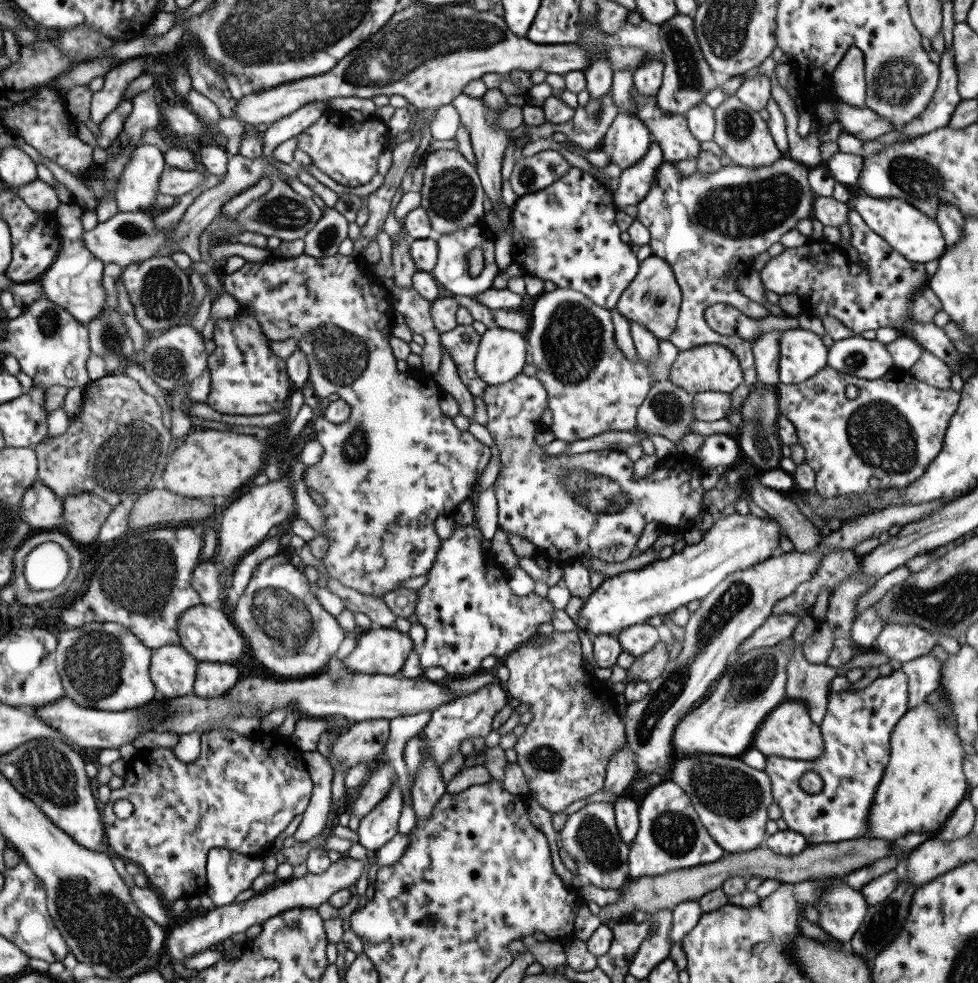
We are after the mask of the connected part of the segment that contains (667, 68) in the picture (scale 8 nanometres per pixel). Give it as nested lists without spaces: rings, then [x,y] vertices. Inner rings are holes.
[[[675,13],[673,18],[669,18],[669,22],[663,22],[658,26],[658,30],[663,71],[661,86],[654,100],[660,111],[670,115],[683,115],[691,107],[701,103],[703,97],[716,87],[716,82],[697,46],[692,15]]]

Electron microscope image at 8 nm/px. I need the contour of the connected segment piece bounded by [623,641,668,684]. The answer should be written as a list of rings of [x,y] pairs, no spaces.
[[[658,642],[649,652],[645,652],[634,658],[633,663],[626,669],[624,684],[629,681],[645,681],[657,678],[662,673],[667,662],[668,652],[665,650],[665,644]]]

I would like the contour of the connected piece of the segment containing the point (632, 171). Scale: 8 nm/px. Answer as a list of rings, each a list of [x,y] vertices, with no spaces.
[[[650,137],[647,153],[635,165],[624,169],[619,174],[616,190],[612,191],[612,199],[616,208],[636,205],[651,188],[657,166],[663,164],[661,149]]]

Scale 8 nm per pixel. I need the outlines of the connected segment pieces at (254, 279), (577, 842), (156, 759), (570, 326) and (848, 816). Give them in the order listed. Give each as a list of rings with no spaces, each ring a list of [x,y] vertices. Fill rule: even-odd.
[[[275,253],[275,257],[263,259],[263,262],[244,261],[243,266],[236,269],[235,273],[222,274],[222,286],[227,294],[230,294],[240,307],[247,308],[252,317],[257,321],[261,332],[268,340],[287,340],[293,338],[295,346],[304,356],[308,366],[308,385],[317,396],[337,394],[339,399],[344,400],[350,406],[350,413],[347,420],[341,424],[333,424],[321,415],[313,420],[313,428],[316,441],[322,446],[322,453],[319,462],[313,466],[305,467],[303,480],[307,487],[321,494],[325,501],[324,507],[319,506],[320,514],[324,519],[325,531],[319,534],[327,540],[328,548],[322,562],[327,569],[327,576],[339,582],[342,586],[351,588],[361,594],[380,597],[384,592],[399,588],[401,582],[415,578],[415,576],[425,576],[426,572],[433,566],[433,560],[441,540],[434,530],[434,521],[437,516],[456,515],[459,504],[469,500],[476,478],[488,463],[492,456],[491,448],[483,445],[475,439],[469,431],[457,429],[451,417],[445,416],[438,405],[440,392],[432,387],[429,382],[416,381],[407,377],[404,372],[395,367],[396,358],[390,347],[390,321],[392,309],[392,295],[384,287],[384,284],[368,272],[365,265],[355,255],[339,255],[335,253],[331,256],[315,258],[301,253],[296,257],[282,257]]]
[[[587,803],[576,812],[566,815],[564,825],[557,831],[557,836],[561,840],[561,848],[575,863],[578,876],[582,880],[604,889],[613,889],[630,879],[627,864],[628,845],[620,839],[612,803]]]
[[[211,729],[200,735],[199,750],[199,756],[193,762],[182,763],[173,755],[173,751],[170,748],[151,747],[150,749],[136,749],[133,756],[126,761],[127,766],[125,766],[125,774],[122,776],[122,786],[120,789],[110,790],[108,801],[103,806],[103,819],[100,820],[106,844],[111,846],[113,852],[128,858],[131,863],[140,867],[141,872],[146,876],[148,888],[156,892],[163,905],[167,908],[179,898],[187,901],[189,898],[199,897],[201,894],[207,893],[205,860],[209,849],[227,848],[242,855],[257,857],[272,844],[279,832],[285,830],[285,826],[293,820],[294,816],[302,814],[312,793],[312,781],[305,763],[302,762],[302,753],[291,744],[289,736],[282,736],[276,732],[262,733],[260,730],[250,735],[241,735],[230,729]],[[115,800],[128,800],[131,802],[133,811],[129,818],[119,820],[115,817],[112,812]]]
[[[565,288],[542,292],[536,297],[528,335],[532,364],[536,368],[535,377],[546,390],[547,408],[552,416],[551,425],[546,429],[553,433],[555,439],[569,443],[610,430],[631,431],[636,426],[637,407],[653,382],[667,380],[670,364],[678,353],[668,340],[661,340],[658,341],[654,364],[646,364],[638,356],[634,360],[627,360],[615,344],[611,313],[593,304],[579,291]]]
[[[900,669],[893,670],[892,673],[886,676],[878,676],[876,679],[871,681],[868,685],[864,685],[863,689],[860,691],[855,691],[852,693],[851,691],[835,691],[828,693],[828,699],[826,704],[826,713],[824,714],[823,720],[818,724],[820,728],[820,735],[823,739],[823,752],[813,760],[797,760],[797,759],[789,759],[789,758],[781,758],[778,756],[767,756],[765,761],[764,770],[769,778],[770,789],[772,794],[772,800],[775,804],[780,808],[780,817],[785,821],[787,825],[787,829],[794,830],[799,834],[804,836],[804,839],[809,845],[819,845],[822,843],[830,843],[830,842],[839,842],[842,840],[849,839],[857,839],[858,837],[863,837],[864,834],[868,831],[868,814],[869,809],[874,797],[875,789],[877,789],[877,785],[879,785],[879,781],[881,781],[881,777],[883,777],[883,773],[885,767],[888,763],[889,756],[889,739],[891,731],[893,730],[893,726],[895,723],[901,718],[901,715],[908,709],[907,701],[908,701],[908,692],[907,692],[907,675]],[[804,772],[815,772],[817,776],[821,779],[823,783],[822,789],[818,793],[807,793],[799,788],[799,779],[803,776]]]

